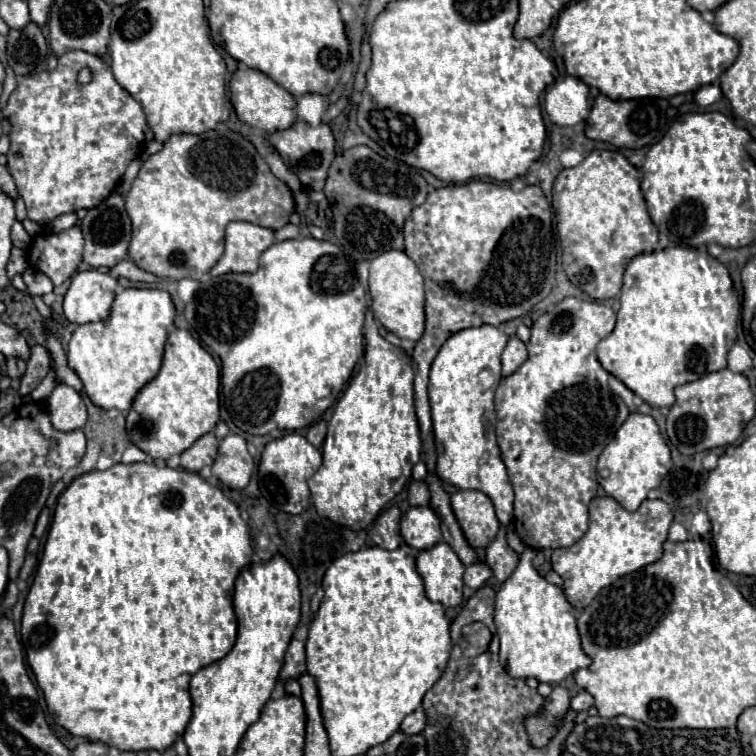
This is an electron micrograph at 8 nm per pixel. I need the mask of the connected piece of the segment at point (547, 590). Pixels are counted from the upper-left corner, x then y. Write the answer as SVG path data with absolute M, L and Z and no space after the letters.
M526 556L520 558L512 576L496 592L494 622L500 638L500 664L512 678L532 676L552 684L590 666L590 658L580 646L574 608L566 600L562 588L546 582Z

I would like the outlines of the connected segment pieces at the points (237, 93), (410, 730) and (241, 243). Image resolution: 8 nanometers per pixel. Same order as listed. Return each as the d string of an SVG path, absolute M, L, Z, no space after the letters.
M238 68L230 78L230 100L244 124L260 128L266 134L276 130L286 130L296 120L296 98L278 86L270 76L254 68Z
M418 708L418 710L414 710L412 714L408 714L408 716L402 720L400 732L412 736L412 734L420 734L420 732L424 730L424 726L426 726L426 716L424 716L422 708Z
M230 222L226 226L226 250L210 276L228 272L256 272L260 254L276 242L276 232L252 222Z

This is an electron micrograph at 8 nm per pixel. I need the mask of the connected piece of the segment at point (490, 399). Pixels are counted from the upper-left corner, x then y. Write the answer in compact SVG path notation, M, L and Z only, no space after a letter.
M488 324L456 332L444 342L434 358L428 384L434 442L438 452L436 474L456 488L484 492L494 502L496 516L504 527L512 522L514 492L496 444L494 390L502 378L500 354L506 342L508 336L500 328Z

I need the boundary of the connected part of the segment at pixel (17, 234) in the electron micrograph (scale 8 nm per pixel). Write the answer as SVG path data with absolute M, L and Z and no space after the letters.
M14 222L14 226L12 226L12 244L16 246L16 248L22 248L22 250L26 250L28 246L30 246L30 242L32 242L32 238L28 236L28 232L24 230L24 226L22 226L22 222Z

